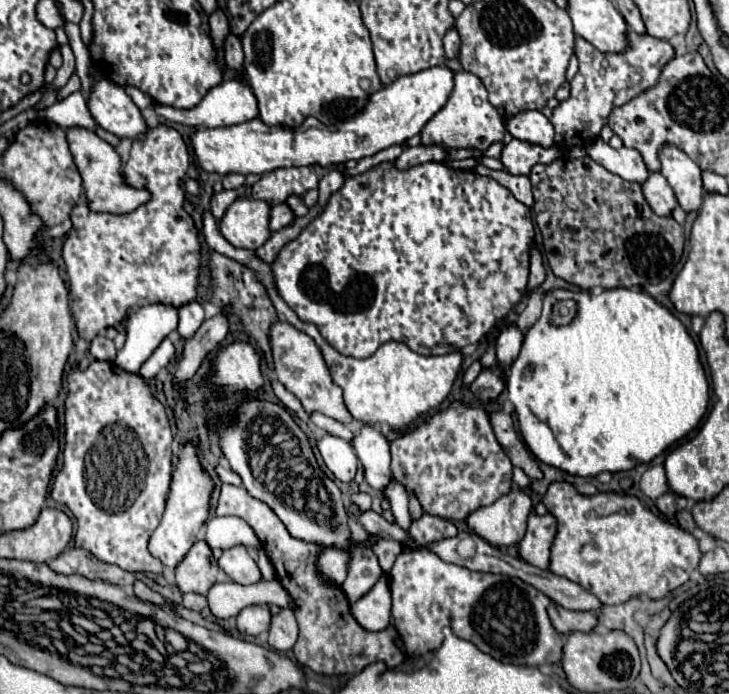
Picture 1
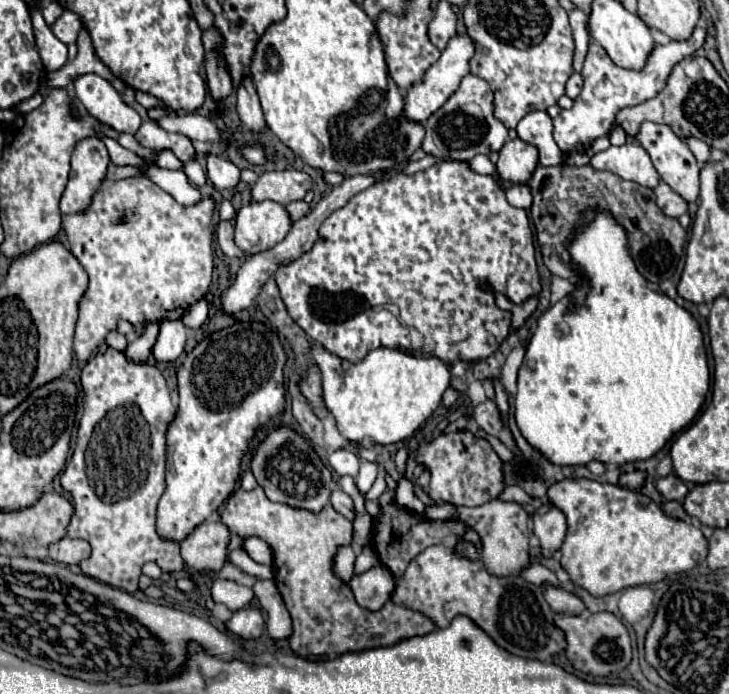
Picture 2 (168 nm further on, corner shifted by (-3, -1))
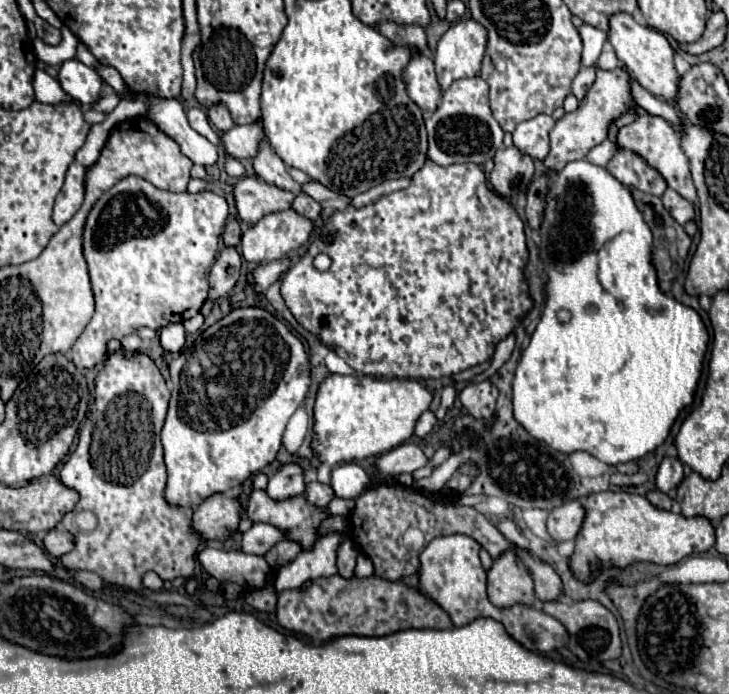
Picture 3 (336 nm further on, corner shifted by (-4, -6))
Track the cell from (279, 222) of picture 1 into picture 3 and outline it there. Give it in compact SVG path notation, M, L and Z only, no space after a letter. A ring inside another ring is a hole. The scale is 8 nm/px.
M301 192L301 194L297 194L295 200L293 200L293 210L297 210L299 214L303 214L303 216L307 216L307 218L311 218L311 220L317 220L323 208L321 208L321 204L319 204L317 200L313 200L309 194Z

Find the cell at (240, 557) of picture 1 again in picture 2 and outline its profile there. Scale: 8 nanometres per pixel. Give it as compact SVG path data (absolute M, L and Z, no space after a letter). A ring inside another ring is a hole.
M234 549L234 551L228 555L228 559L230 559L232 565L236 565L240 571L252 575L254 579L256 579L256 577L264 577L264 579L272 579L272 577L274 577L272 567L260 565L260 563L256 563L256 561L252 561L252 559L246 555L244 549Z

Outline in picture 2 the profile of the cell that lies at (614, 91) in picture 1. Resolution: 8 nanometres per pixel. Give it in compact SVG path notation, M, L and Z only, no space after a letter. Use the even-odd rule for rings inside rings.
M696 29L686 41L670 41L668 45L656 45L642 71L618 67L596 41L590 41L588 55L582 67L582 79L584 79L582 93L574 99L570 111L564 111L554 119L554 141L558 143L562 153L574 153L574 151L584 153L586 149L590 149L594 139L606 137L610 133L610 129L614 127L614 117L620 109L640 105L656 97L664 89L672 67L682 59L694 55L702 47L704 37L706 29Z

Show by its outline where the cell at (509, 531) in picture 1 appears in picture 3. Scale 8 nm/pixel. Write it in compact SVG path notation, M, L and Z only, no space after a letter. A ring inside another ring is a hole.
M503 552L487 574L487 594L495 606L513 606L525 602L533 606L533 580L515 552Z

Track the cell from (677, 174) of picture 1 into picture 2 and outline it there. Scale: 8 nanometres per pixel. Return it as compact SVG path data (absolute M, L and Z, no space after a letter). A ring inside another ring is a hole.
M642 123L636 141L648 151L656 171L660 173L660 179L668 183L686 203L694 203L700 195L700 165L692 151L688 149L688 145L680 137L676 137L668 125L656 123Z

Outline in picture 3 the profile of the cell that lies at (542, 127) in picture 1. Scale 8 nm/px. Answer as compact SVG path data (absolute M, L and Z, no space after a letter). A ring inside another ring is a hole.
M537 114L531 120L517 124L513 132L513 144L531 158L543 160L549 152L549 130L553 128L555 120L547 114Z

